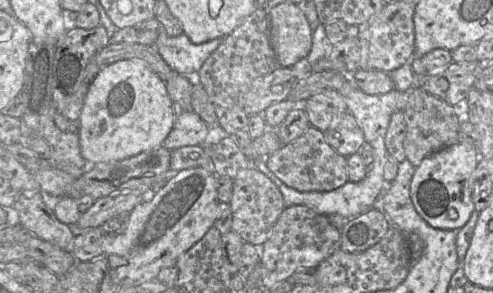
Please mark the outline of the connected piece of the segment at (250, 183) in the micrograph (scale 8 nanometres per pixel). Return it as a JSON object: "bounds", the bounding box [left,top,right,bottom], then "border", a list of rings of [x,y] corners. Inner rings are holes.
{"bounds":[229,168,285,245],"border":[[[255,168],[241,171],[233,179],[233,193],[229,206],[232,212],[231,231],[237,233],[244,242],[263,245],[285,209],[284,199],[278,187]]]}

